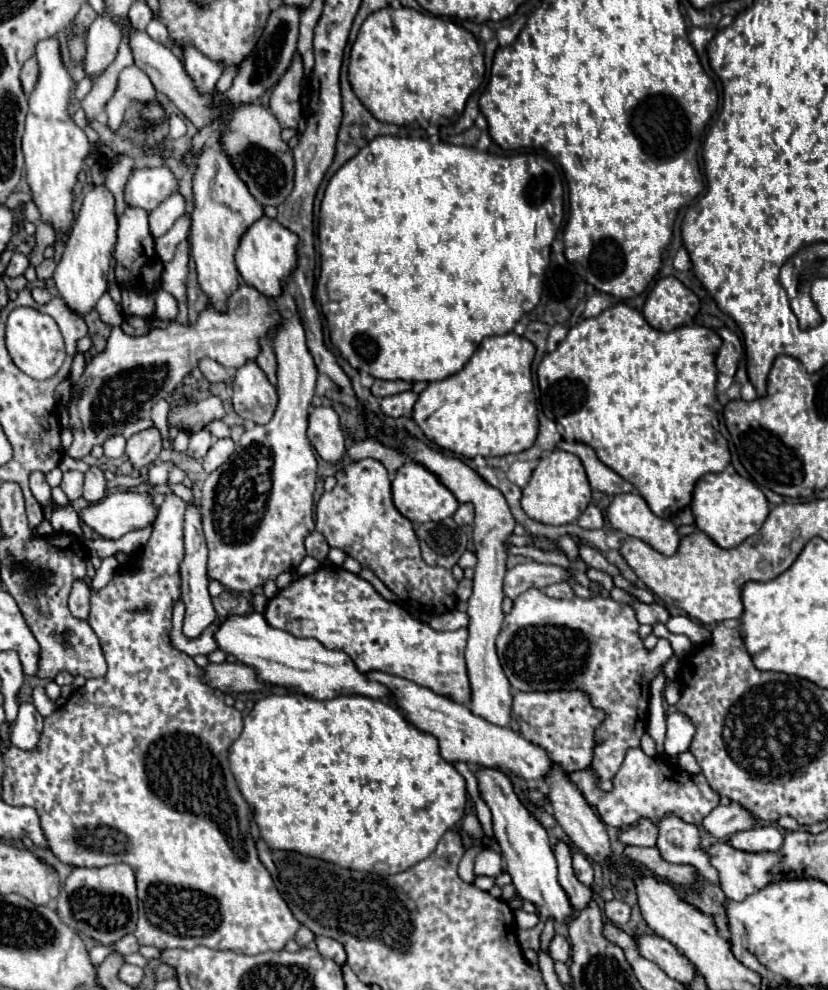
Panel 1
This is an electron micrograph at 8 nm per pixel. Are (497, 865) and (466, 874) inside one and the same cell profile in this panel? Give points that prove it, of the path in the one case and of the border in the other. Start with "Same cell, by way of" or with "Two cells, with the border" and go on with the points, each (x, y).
Two cells, with the border (477, 876), (477, 874), (474, 872), (474, 864), (476, 856), (481, 852), (482, 848)

